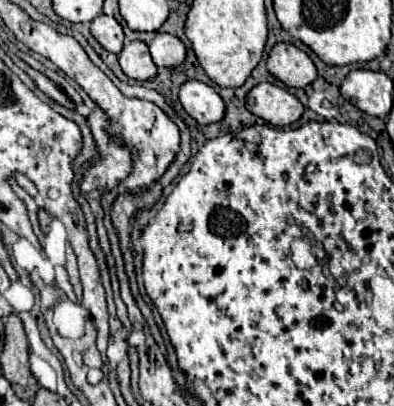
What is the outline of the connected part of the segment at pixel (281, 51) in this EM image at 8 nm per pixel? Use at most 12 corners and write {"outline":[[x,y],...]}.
{"outline":[[278,42],[268,72],[290,88],[316,80],[316,66],[294,44]]}

